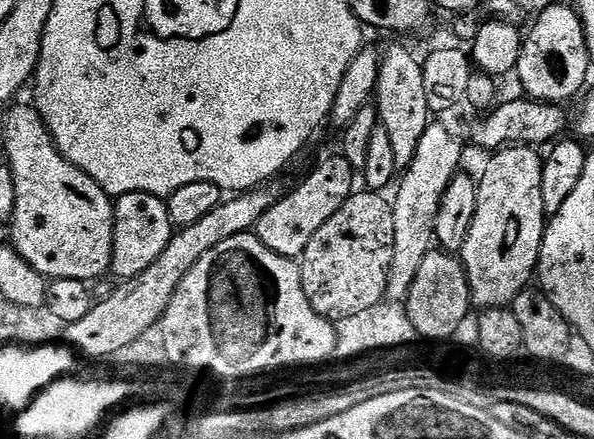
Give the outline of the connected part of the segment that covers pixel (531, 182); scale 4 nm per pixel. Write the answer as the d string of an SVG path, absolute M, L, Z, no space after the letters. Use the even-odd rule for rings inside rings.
M507 145L498 149L490 158L493 159L486 164L485 171L479 174L475 220L471 220L471 232L467 232L467 244L463 244L459 257L465 265L465 275L469 277L472 305L477 308L505 308L512 303L513 297L520 290L526 289L532 283L529 281L534 281L537 261L541 255L547 225L541 187L543 158L530 145Z

